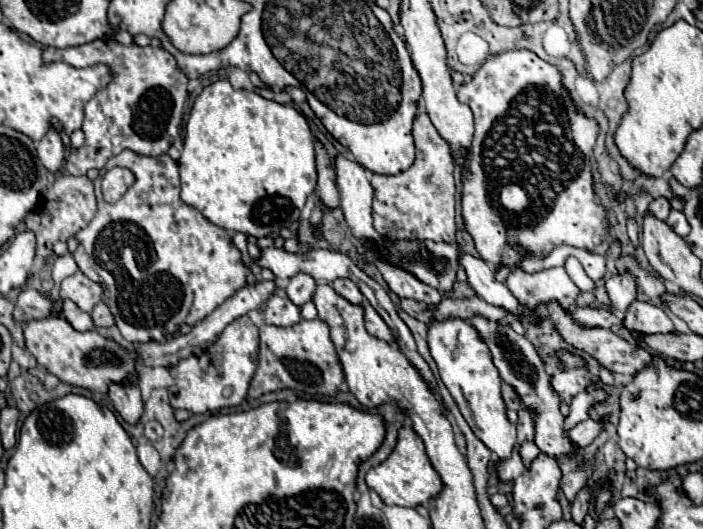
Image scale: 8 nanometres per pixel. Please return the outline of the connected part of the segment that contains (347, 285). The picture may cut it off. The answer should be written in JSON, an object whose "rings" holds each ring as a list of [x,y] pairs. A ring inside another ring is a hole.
{"rings":[[[335,279],[335,281],[333,281],[333,289],[335,289],[341,297],[345,297],[349,303],[353,303],[353,305],[359,305],[359,303],[363,301],[361,291],[359,291],[357,285],[355,285],[353,281],[349,281],[349,279]]]}

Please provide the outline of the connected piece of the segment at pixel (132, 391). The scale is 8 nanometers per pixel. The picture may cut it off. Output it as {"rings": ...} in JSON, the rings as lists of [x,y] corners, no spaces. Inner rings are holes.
{"rings":[[[127,381],[123,385],[111,385],[109,387],[109,397],[113,401],[113,407],[117,409],[117,413],[131,425],[139,423],[141,415],[143,415],[143,399],[141,399],[141,391],[137,387],[137,383]]]}

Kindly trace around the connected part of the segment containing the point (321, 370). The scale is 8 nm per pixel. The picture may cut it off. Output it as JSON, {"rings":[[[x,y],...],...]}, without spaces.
{"rings":[[[321,319],[301,321],[293,327],[277,327],[263,325],[261,333],[261,351],[257,371],[251,379],[249,397],[257,399],[263,393],[277,389],[295,389],[305,397],[317,399],[319,395],[335,395],[339,385],[343,383],[343,371],[333,351],[333,343],[329,339],[329,325]]]}

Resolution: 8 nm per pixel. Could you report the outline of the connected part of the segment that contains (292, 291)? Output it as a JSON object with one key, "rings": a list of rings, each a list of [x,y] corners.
{"rings":[[[301,273],[301,275],[295,275],[289,285],[287,285],[287,297],[297,305],[301,307],[303,303],[311,301],[313,299],[313,293],[317,289],[317,283],[313,277]]]}

